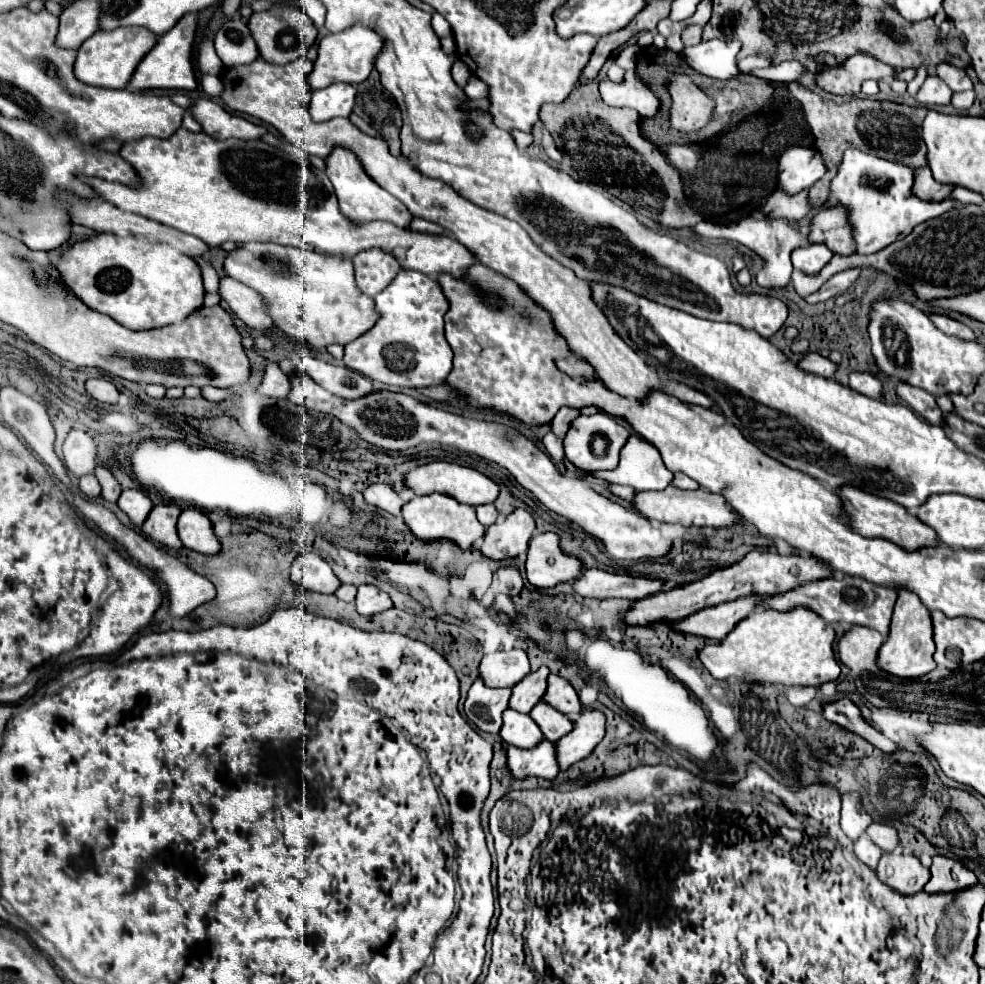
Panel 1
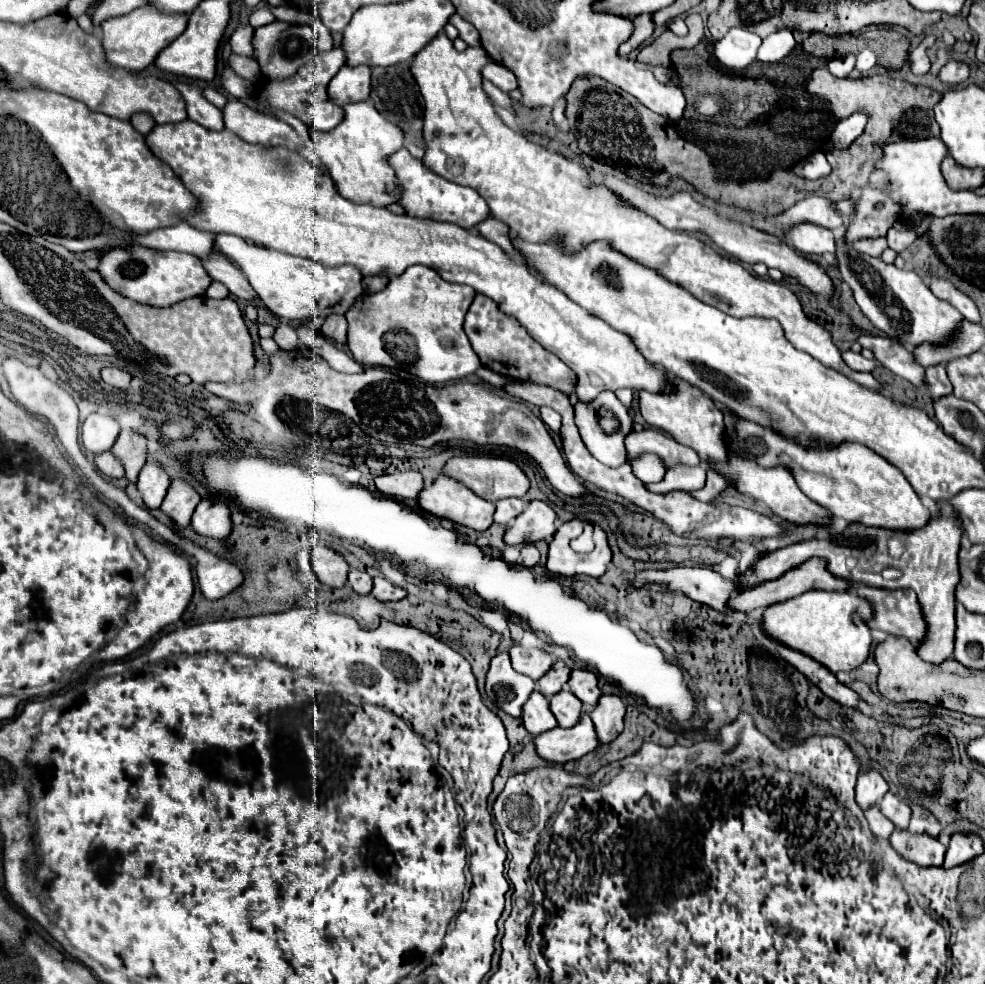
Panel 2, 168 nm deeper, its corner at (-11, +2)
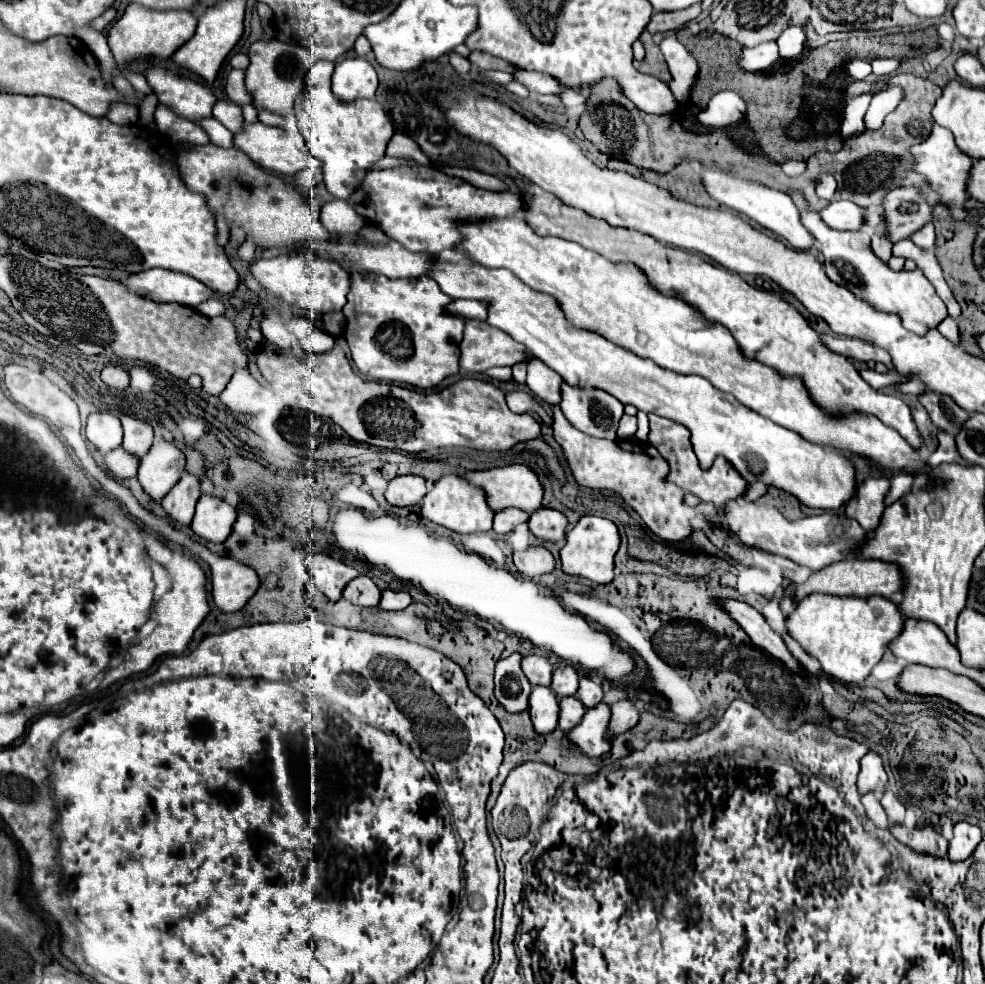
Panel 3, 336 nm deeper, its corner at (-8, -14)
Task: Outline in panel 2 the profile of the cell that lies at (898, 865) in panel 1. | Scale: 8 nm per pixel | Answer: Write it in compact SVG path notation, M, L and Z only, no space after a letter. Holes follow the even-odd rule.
M894 830L890 836L892 846L904 858L916 862L918 866L942 866L944 862L944 844L930 834L912 834L908 830Z

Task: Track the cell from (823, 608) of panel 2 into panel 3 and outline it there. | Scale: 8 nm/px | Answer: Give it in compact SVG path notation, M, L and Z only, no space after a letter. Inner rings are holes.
M813 594L803 598L797 608L787 616L785 620L785 630L787 634L799 642L799 646L813 658L819 660L821 670L837 680L843 682L863 682L873 666L881 660L883 652L887 650L887 644L895 640L895 636L903 628L903 618L895 602L881 598L881 596L871 596L871 598L841 598L841 596L823 596L823 594Z

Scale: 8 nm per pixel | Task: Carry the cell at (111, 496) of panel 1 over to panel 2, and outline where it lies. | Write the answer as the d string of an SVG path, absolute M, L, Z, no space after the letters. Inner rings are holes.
M122 430L116 444L112 446L112 452L120 458L126 478L136 482L138 472L146 464L146 438L136 430Z

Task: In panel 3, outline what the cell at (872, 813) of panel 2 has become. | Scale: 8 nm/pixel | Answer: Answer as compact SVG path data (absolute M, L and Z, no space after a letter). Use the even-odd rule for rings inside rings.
M867 794L865 798L861 798L861 802L863 802L863 806L865 806L865 814L867 814L867 818L869 818L877 828L889 828L885 810L881 810L879 798L877 798L875 794Z

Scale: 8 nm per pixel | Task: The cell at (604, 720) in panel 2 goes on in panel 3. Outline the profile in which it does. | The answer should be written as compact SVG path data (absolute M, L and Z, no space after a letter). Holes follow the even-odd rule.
M625 698L611 706L611 720L609 720L609 738L617 738L619 734L631 730L639 720L639 710L635 706L635 698Z

